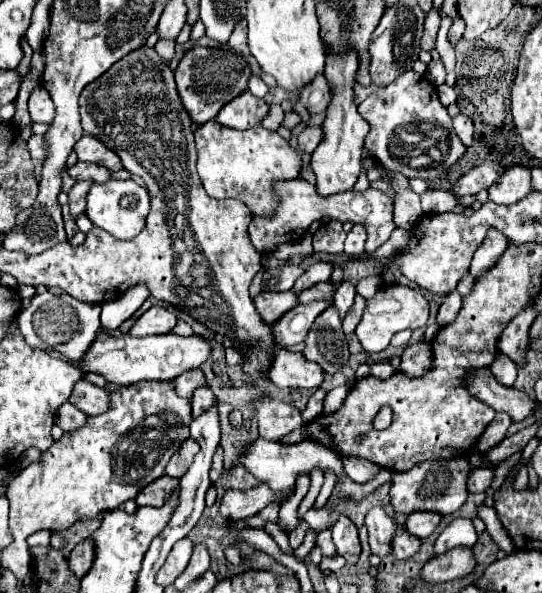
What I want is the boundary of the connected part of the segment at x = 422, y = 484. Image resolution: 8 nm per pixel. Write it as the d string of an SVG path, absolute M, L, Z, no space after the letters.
M467 457L457 459L439 459L439 461L425 461L415 465L409 471L395 473L391 485L391 505L401 513L413 511L437 511L441 515L455 513L467 501L467 477L471 465Z

